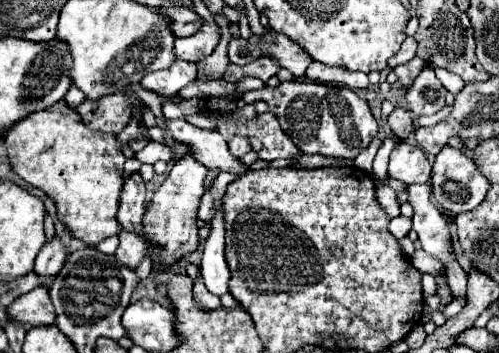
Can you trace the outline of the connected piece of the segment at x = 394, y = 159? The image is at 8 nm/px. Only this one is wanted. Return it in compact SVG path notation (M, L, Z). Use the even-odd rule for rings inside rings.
M399 141L389 157L389 177L403 181L405 185L427 183L431 179L431 163L427 155L407 141Z

